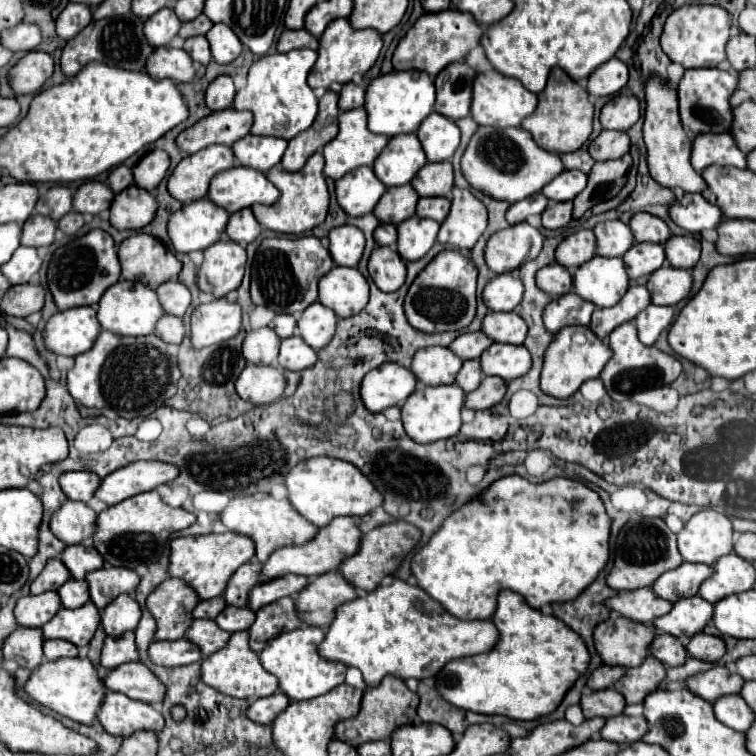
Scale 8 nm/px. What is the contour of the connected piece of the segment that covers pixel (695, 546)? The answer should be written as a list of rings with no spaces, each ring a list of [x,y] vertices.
[[[716,509],[696,513],[678,533],[678,549],[688,563],[714,565],[720,557],[734,551],[732,521]]]

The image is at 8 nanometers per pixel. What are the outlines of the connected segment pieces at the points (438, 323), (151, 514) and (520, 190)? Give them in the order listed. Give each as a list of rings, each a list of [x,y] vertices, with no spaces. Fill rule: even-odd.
[[[456,249],[440,251],[414,279],[408,289],[404,309],[408,323],[424,333],[464,331],[476,313],[476,275],[472,259],[462,257]]]
[[[148,491],[140,493],[136,497],[130,497],[114,507],[108,507],[98,515],[96,521],[96,533],[92,537],[94,547],[98,549],[100,555],[110,559],[110,565],[114,567],[136,567],[146,559],[146,563],[156,561],[166,545],[168,539],[174,531],[180,531],[184,527],[190,527],[196,523],[196,515],[182,509],[182,507],[170,507],[164,503],[158,491]],[[146,553],[146,555],[144,555]]]
[[[478,127],[462,155],[462,175],[476,189],[500,201],[522,201],[538,193],[552,177],[562,173],[562,161],[556,153],[540,149],[524,129]]]

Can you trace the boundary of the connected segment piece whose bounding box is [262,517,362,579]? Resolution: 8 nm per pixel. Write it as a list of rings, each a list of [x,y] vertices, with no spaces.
[[[336,517],[330,525],[322,527],[316,535],[314,541],[306,545],[290,545],[290,547],[280,547],[276,553],[270,555],[266,565],[262,567],[262,579],[276,579],[288,573],[294,575],[306,575],[306,577],[318,577],[328,571],[336,571],[344,559],[352,557],[360,549],[362,541],[362,531],[356,525],[354,517]]]

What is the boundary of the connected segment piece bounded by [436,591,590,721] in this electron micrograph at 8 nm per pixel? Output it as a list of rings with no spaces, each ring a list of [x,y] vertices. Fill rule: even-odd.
[[[502,591],[498,597],[498,609],[494,613],[494,625],[500,631],[500,641],[490,653],[450,661],[436,677],[438,691],[446,701],[458,705],[462,709],[470,709],[474,713],[484,715],[504,715],[516,721],[532,721],[542,715],[550,715],[560,701],[564,699],[566,691],[576,683],[576,679],[586,673],[590,665],[590,653],[586,643],[578,633],[558,621],[552,615],[542,615],[540,611],[532,609],[522,595],[514,591]]]

